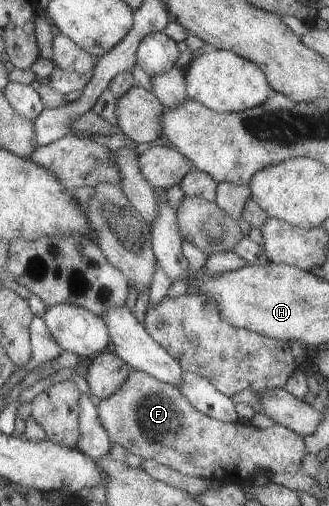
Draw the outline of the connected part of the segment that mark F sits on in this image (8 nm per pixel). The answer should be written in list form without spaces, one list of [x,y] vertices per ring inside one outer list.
[[[131,371],[113,394],[96,400],[95,405],[99,422],[106,430],[111,443],[117,443],[141,460],[161,463],[190,477],[235,483],[240,486],[241,483],[254,480],[257,474],[263,472],[289,472],[291,475],[299,473],[302,458],[306,453],[302,437],[284,426],[273,424],[269,428],[260,429],[250,424],[246,425],[241,420],[224,423],[205,416],[189,404],[176,386],[158,381],[143,371]]]

